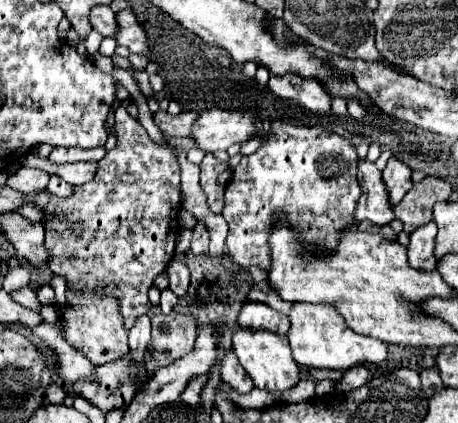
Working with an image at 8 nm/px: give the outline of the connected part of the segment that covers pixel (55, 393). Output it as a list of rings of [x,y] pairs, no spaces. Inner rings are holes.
[[[51,384],[45,396],[47,396],[47,402],[63,402],[67,398],[67,392],[63,390],[61,384]]]

